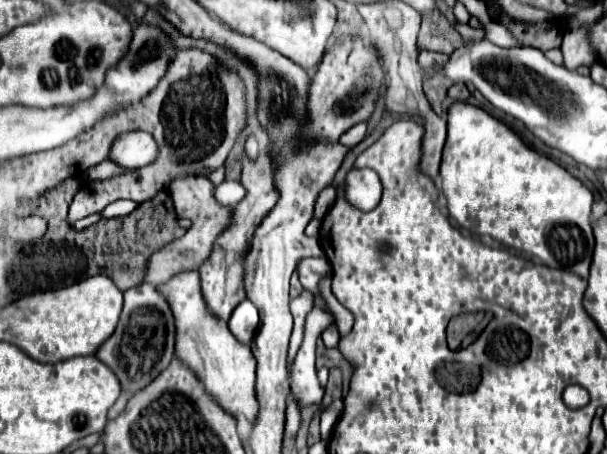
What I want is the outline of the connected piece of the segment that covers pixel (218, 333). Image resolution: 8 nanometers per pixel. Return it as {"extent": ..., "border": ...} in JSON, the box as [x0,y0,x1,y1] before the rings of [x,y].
{"extent":[156,271,258,423],"border":[[[182,271],[174,279],[160,283],[156,289],[160,289],[172,307],[176,323],[176,357],[186,363],[194,375],[198,375],[204,389],[210,391],[224,411],[228,411],[232,417],[244,415],[250,423],[254,423],[258,415],[258,399],[254,391],[256,359],[250,347],[238,343],[234,335],[230,335],[228,325],[208,311],[208,305],[202,297],[198,271]]]}

